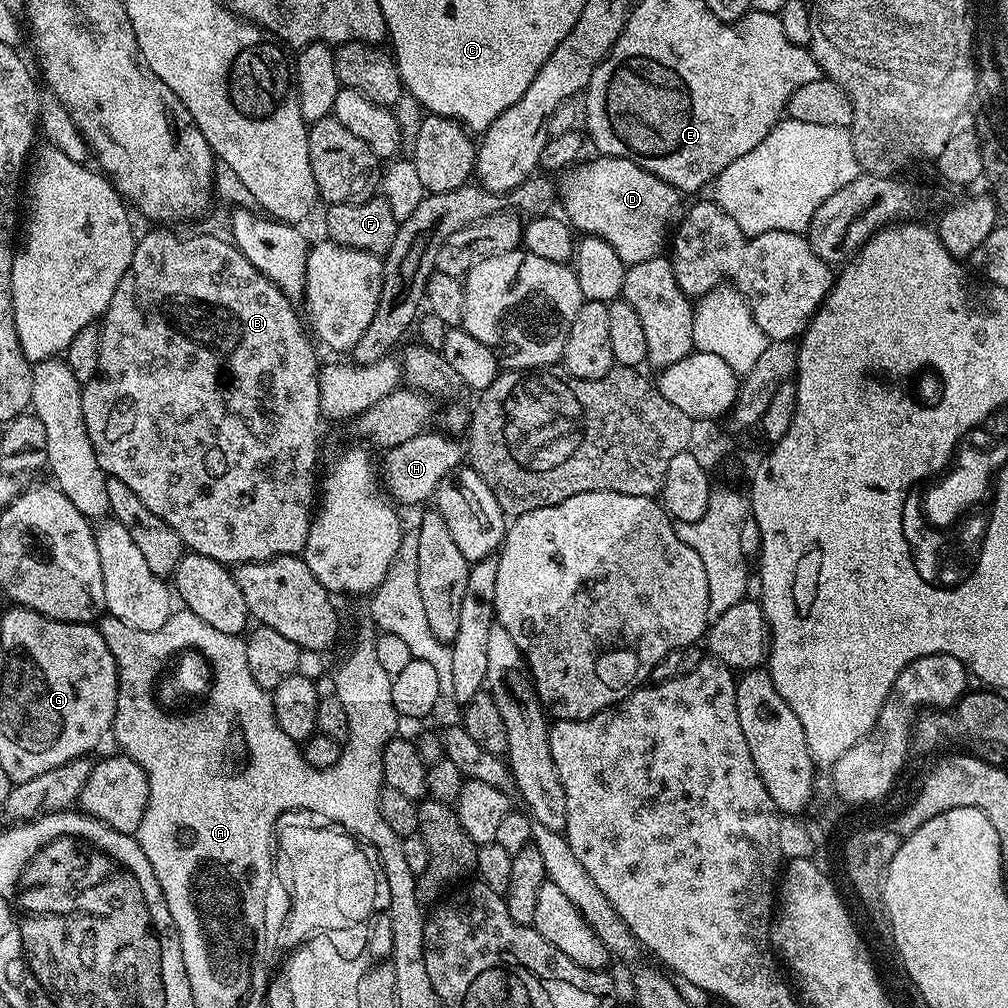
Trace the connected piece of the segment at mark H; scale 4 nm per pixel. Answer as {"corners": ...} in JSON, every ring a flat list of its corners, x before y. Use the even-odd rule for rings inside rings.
{"corners":[[422,431,414,438,410,438,410,442,402,442,383,453,382,484,397,505,420,504,427,496,429,499,435,493,438,482,442,482,442,478,446,478,448,473,455,472,461,467,465,459,465,449,461,441,460,444,456,441,459,439,443,431,440,431,441,433,432,431]]}

